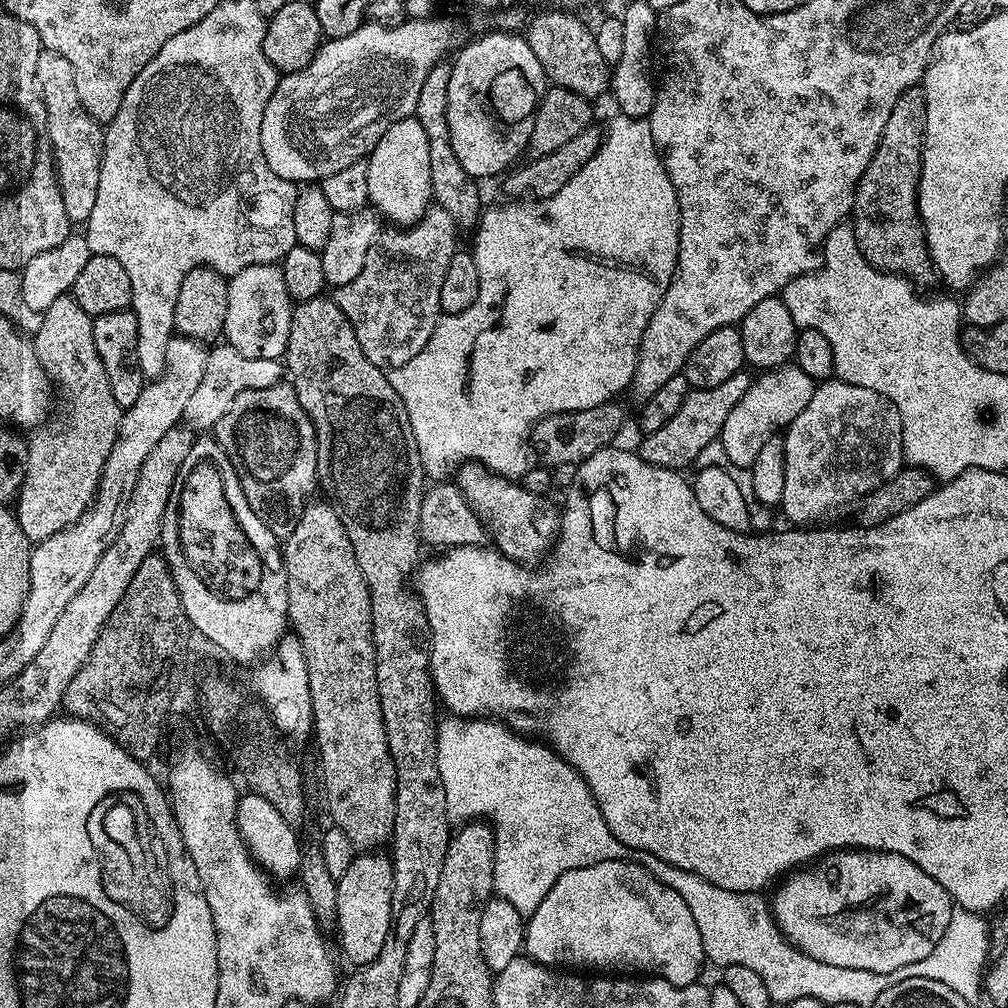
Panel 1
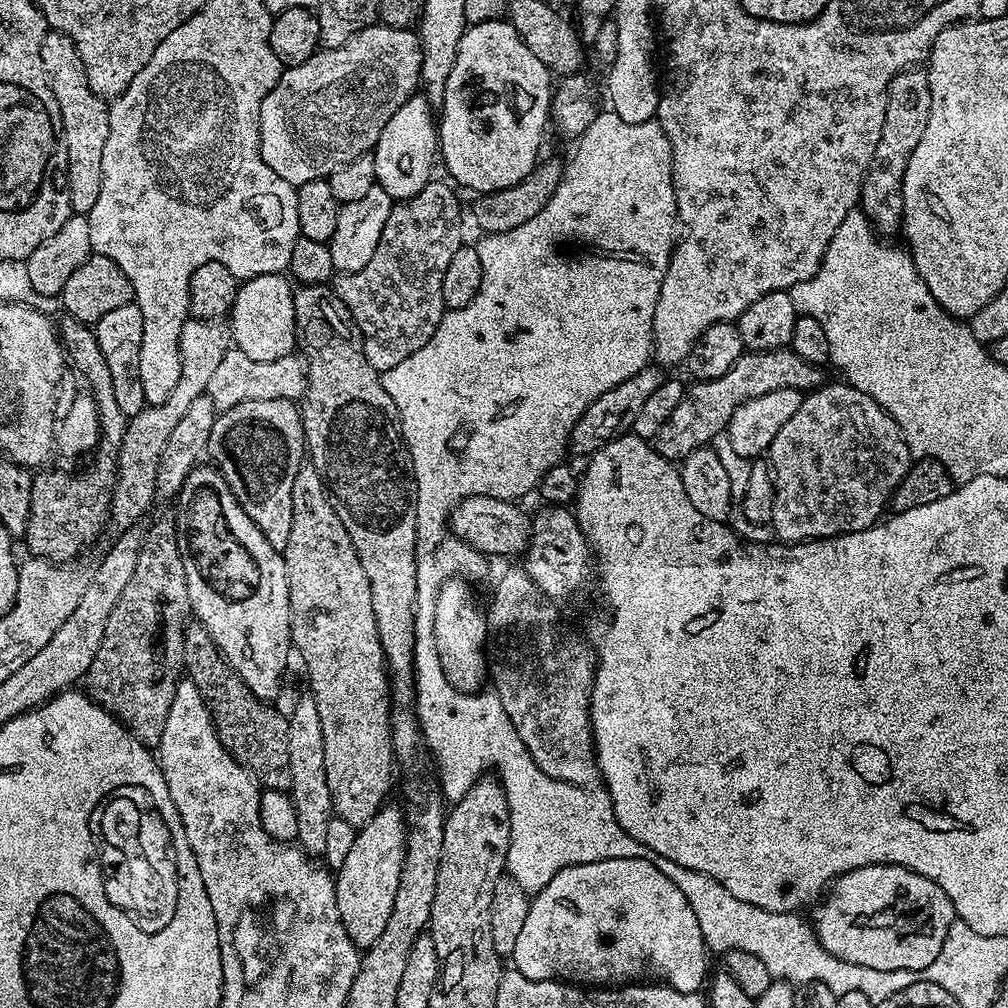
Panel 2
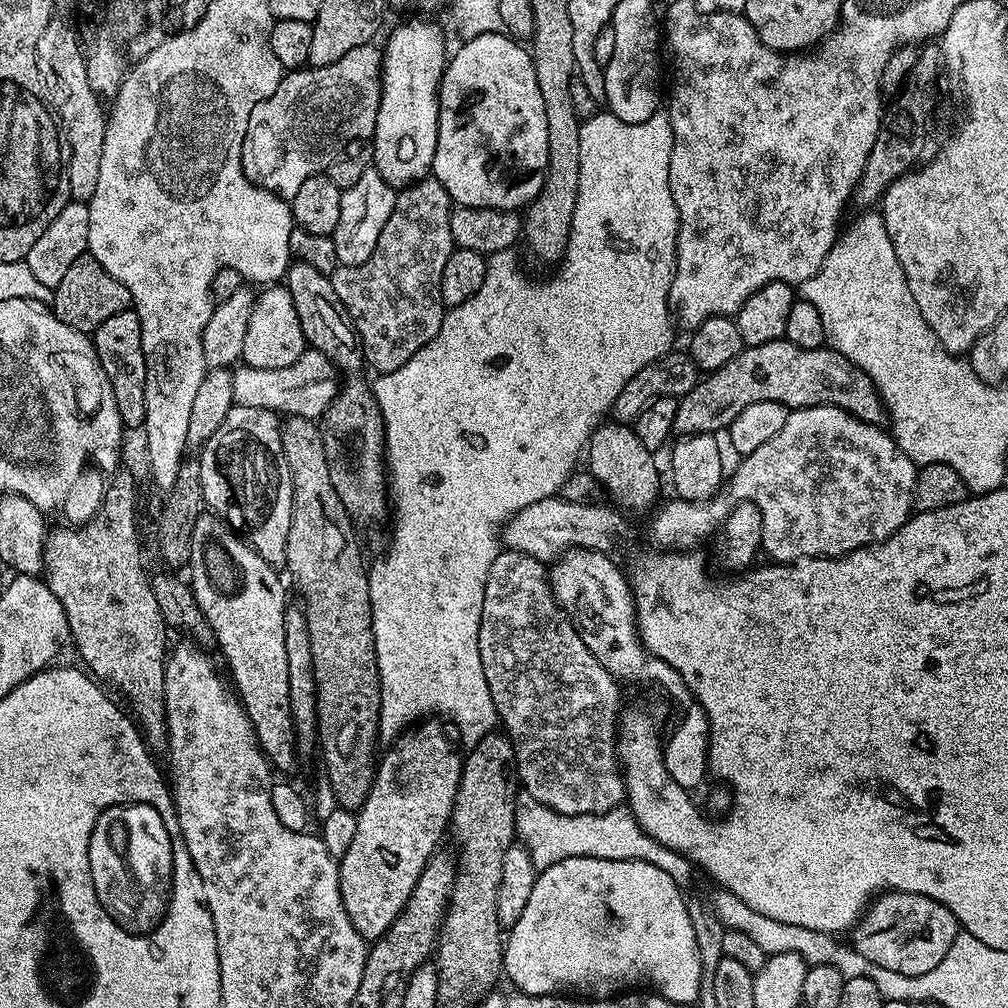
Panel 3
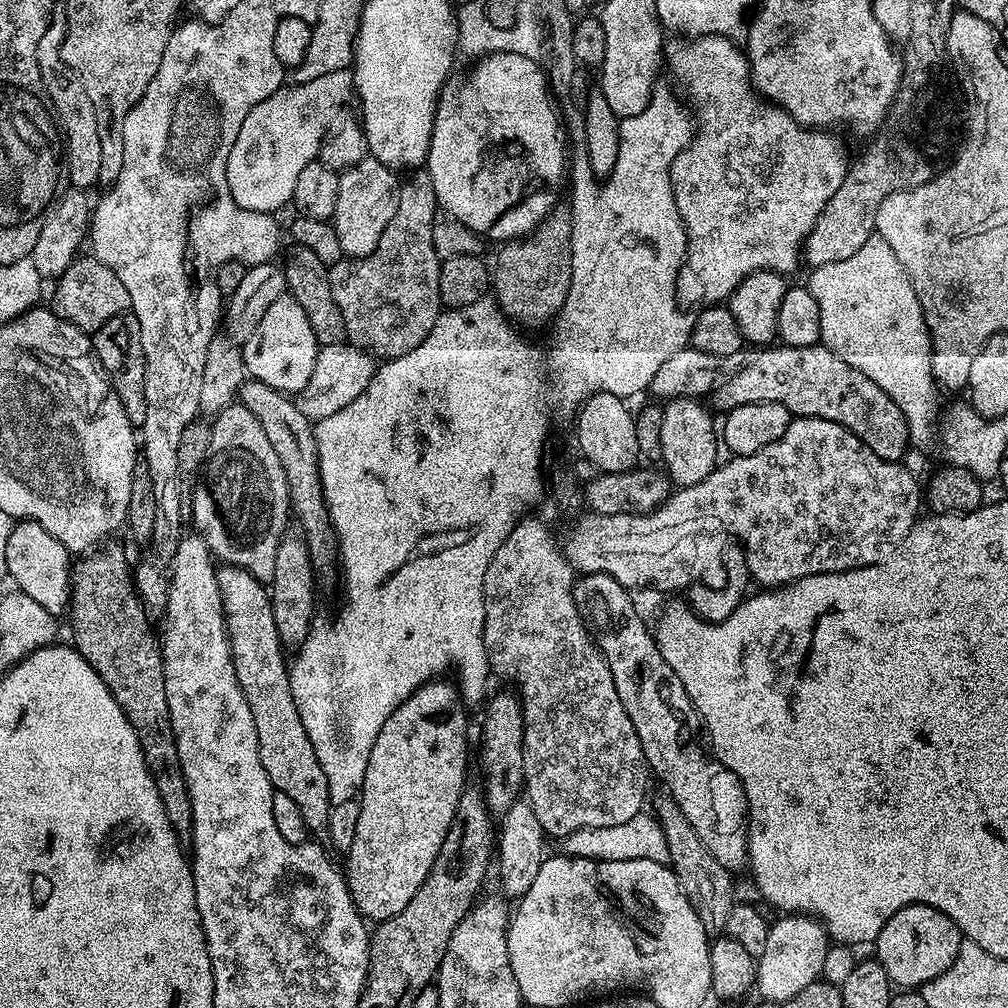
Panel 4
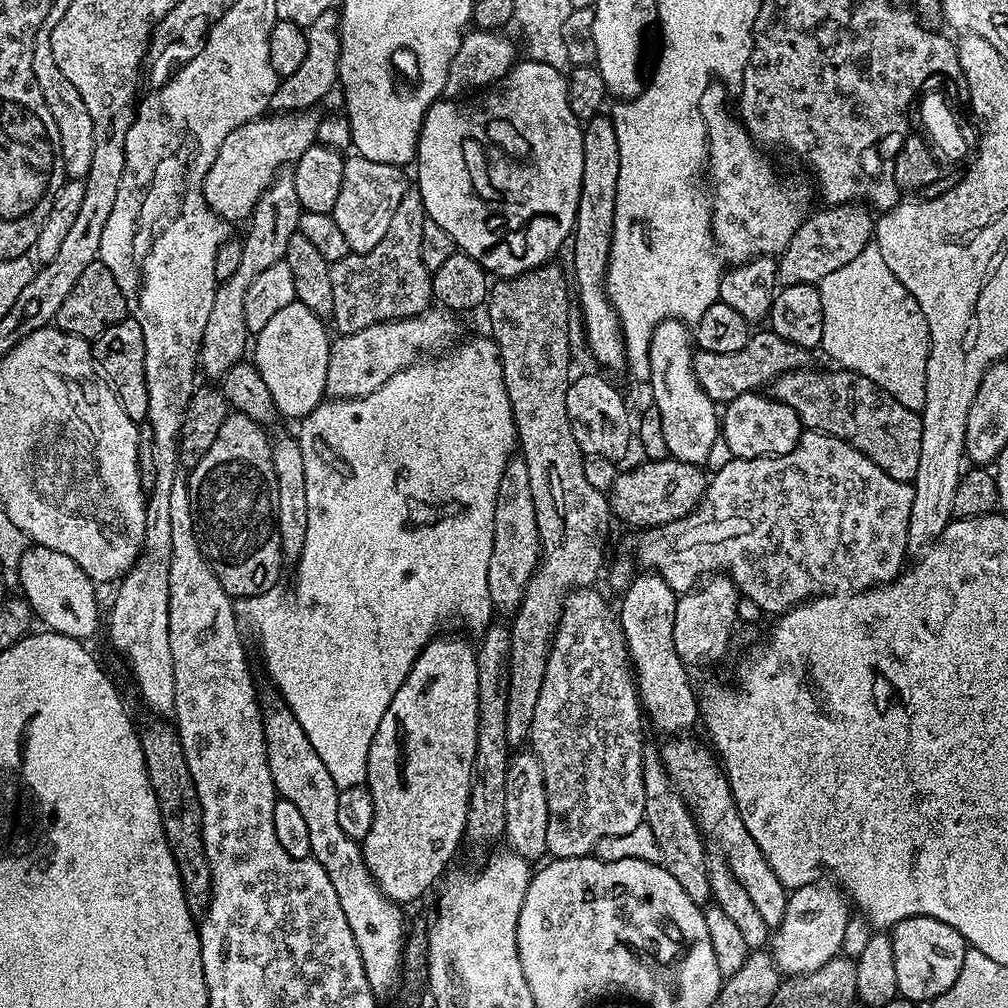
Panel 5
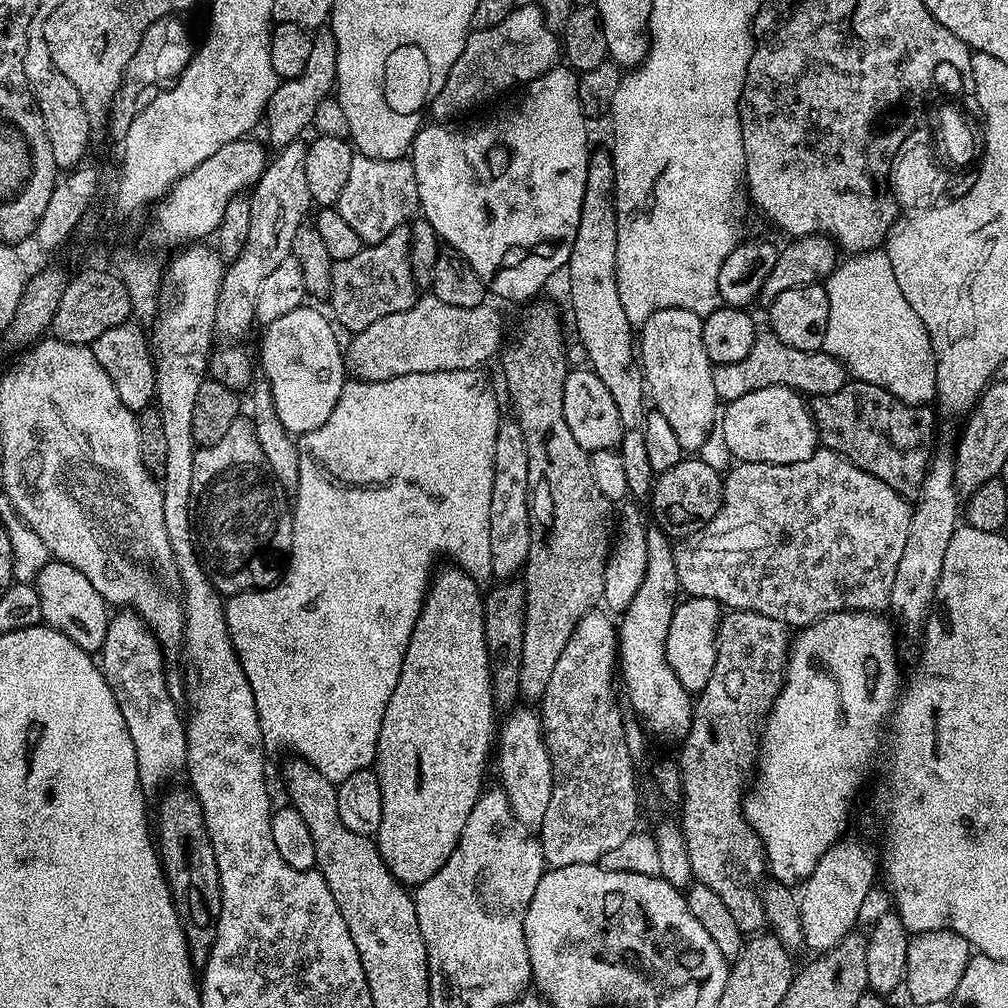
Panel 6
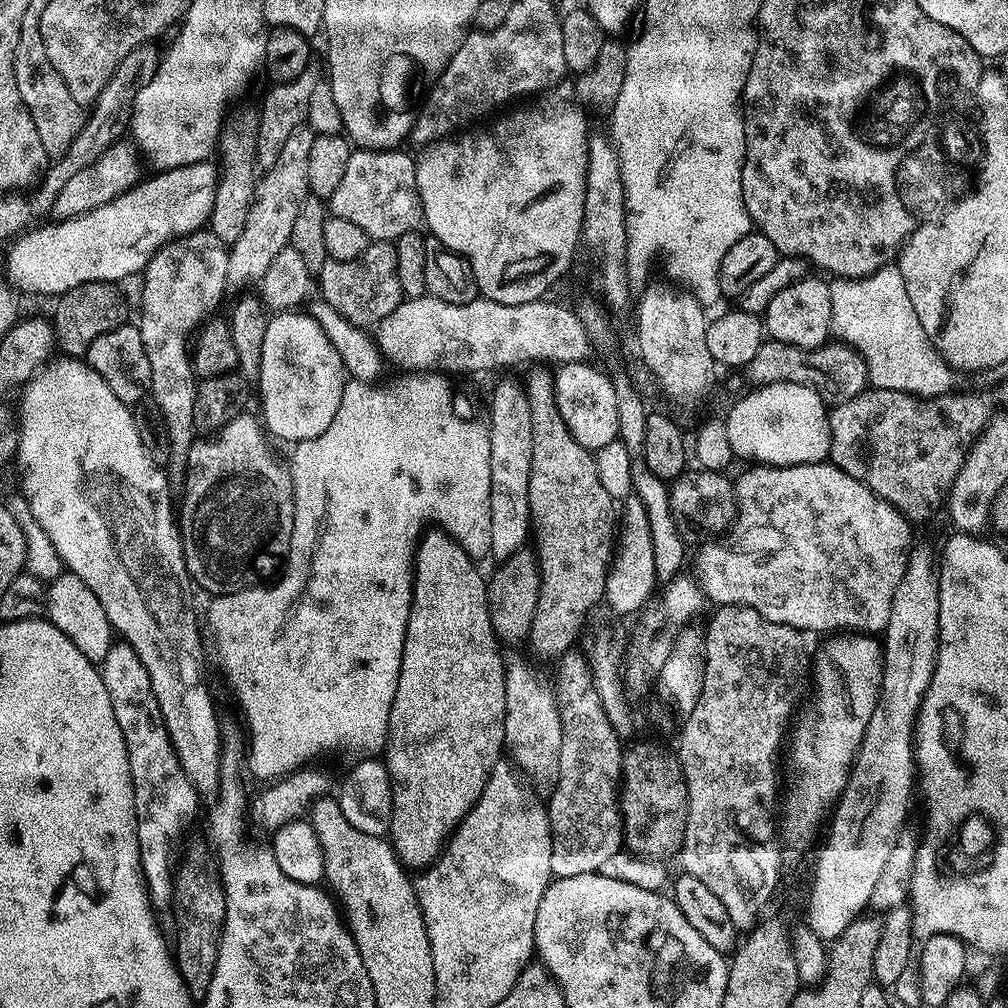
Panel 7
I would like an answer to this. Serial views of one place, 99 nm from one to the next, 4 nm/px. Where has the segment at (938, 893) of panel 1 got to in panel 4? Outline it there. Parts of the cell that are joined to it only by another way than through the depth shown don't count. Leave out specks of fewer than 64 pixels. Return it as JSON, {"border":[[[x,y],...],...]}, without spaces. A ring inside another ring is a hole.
{"border":[[[911,904],[898,910],[898,914],[882,926],[874,941],[874,959],[884,967],[893,985],[904,990],[916,990],[938,978],[938,974],[950,970],[958,958],[961,943],[962,933],[949,916],[925,904]]]}

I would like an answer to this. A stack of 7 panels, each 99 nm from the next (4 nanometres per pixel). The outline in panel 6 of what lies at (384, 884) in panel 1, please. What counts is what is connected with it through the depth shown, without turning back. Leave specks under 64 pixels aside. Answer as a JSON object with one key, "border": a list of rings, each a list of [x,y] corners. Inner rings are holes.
{"border":[[[447,566],[440,573],[437,571],[431,577],[428,591],[424,598],[424,605],[416,619],[416,625],[412,631],[412,637],[406,650],[406,658],[402,662],[402,670],[398,678],[398,686],[394,686],[394,694],[390,694],[390,702],[386,706],[386,714],[382,714],[382,726],[378,734],[376,743],[376,759],[374,761],[374,771],[376,780],[382,790],[382,822],[378,826],[375,834],[376,848],[380,851],[380,856],[384,864],[394,874],[394,878],[405,886],[418,886],[438,870],[450,858],[450,854],[456,849],[456,844],[460,841],[462,830],[470,818],[472,808],[478,802],[482,794],[484,784],[484,763],[488,760],[488,747],[494,744],[494,724],[492,728],[492,671],[488,668],[488,651],[486,650],[486,634],[484,633],[484,596],[477,581],[455,566]]]}

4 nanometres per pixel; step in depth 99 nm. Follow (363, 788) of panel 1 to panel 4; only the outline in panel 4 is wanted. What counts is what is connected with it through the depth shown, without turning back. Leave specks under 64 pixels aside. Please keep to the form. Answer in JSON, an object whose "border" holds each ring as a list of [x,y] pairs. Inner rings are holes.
{"border":[[[251,378],[245,379],[241,386],[238,402],[258,418],[270,446],[274,446],[274,454],[278,454],[278,462],[282,462],[282,470],[288,479],[290,508],[295,519],[296,516],[300,519],[298,528],[308,543],[313,565],[320,570],[330,567],[331,564],[335,565],[338,560],[336,531],[332,529],[332,519],[324,501],[313,421],[308,420],[306,414],[302,414],[291,395],[274,390],[274,386],[266,386],[266,382]]]}

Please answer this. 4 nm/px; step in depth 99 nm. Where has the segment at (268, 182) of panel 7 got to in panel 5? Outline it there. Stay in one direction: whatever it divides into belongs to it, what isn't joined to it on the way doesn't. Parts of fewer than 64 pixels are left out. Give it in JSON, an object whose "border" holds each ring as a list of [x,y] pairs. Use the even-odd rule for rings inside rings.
{"border":[[[280,174],[258,198],[252,215],[247,221],[248,233],[242,236],[242,259],[238,271],[232,277],[219,281],[214,294],[214,306],[210,306],[210,318],[206,318],[206,330],[200,339],[199,367],[208,376],[223,378],[226,373],[245,359],[250,348],[250,333],[246,326],[246,290],[250,290],[254,278],[262,270],[274,266],[286,254],[286,242],[300,227],[300,202],[291,175]]]}

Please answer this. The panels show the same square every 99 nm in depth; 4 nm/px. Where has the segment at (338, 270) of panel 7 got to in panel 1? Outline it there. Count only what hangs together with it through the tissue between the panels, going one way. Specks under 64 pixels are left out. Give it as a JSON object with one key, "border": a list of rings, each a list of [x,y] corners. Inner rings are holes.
{"border":[[[439,206],[429,207],[421,220],[407,226],[384,226],[374,238],[374,246],[366,254],[366,262],[362,266],[358,278],[346,282],[346,286],[335,289],[334,299],[338,310],[346,314],[350,326],[354,326],[354,334],[358,338],[358,346],[362,346],[362,354],[374,362],[374,366],[391,370],[410,362],[426,342],[430,342],[430,334],[434,334],[434,326],[440,321],[440,287],[442,278],[446,278],[446,270],[450,267],[450,258],[458,250],[456,244],[458,225],[450,214]]]}

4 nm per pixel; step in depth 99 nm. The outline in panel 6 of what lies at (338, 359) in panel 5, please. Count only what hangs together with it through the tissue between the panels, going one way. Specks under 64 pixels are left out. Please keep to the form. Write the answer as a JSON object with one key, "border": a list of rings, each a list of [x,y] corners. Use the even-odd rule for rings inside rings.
{"border":[[[425,294],[406,310],[386,314],[349,340],[344,352],[345,369],[357,380],[389,380],[415,372],[480,368],[499,353],[504,337],[502,318],[490,304],[477,308],[446,306],[438,297]]]}

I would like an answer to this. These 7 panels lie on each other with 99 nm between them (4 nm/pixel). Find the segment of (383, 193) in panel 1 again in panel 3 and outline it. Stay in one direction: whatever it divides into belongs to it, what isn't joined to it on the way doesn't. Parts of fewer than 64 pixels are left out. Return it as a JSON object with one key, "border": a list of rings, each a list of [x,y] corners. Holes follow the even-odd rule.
{"border":[[[408,18],[388,36],[388,45],[382,48],[382,83],[380,86],[380,105],[378,122],[370,137],[370,160],[394,189],[408,187],[423,180],[432,171],[434,150],[438,142],[438,122],[440,121],[440,79],[444,76],[446,52],[444,56],[444,36],[436,24],[428,18]]]}

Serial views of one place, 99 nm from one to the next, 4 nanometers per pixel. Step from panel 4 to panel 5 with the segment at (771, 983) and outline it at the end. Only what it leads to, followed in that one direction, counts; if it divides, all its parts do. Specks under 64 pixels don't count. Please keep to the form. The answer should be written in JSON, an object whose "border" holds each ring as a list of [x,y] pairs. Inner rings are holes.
{"border":[[[824,883],[791,889],[786,914],[771,933],[772,960],[776,963],[776,969],[785,977],[813,972],[841,955],[842,938],[846,935],[846,922],[850,915],[850,901],[835,883]]]}

